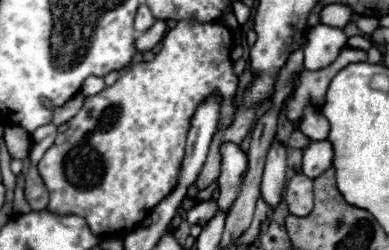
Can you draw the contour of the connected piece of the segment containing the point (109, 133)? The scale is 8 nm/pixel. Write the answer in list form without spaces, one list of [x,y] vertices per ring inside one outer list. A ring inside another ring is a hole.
[[[189,18],[189,20],[179,20],[175,24],[175,28],[171,28],[165,36],[163,36],[163,48],[161,52],[155,54],[155,58],[151,62],[139,62],[139,64],[133,64],[133,66],[127,66],[121,70],[121,76],[117,78],[117,82],[113,86],[107,86],[105,90],[101,90],[99,94],[95,96],[87,96],[81,110],[67,122],[67,130],[59,132],[57,138],[55,138],[55,144],[45,152],[45,156],[41,158],[39,162],[39,174],[49,190],[49,206],[47,210],[49,212],[57,212],[57,214],[77,214],[77,216],[83,216],[89,224],[89,228],[95,232],[95,234],[117,234],[117,232],[131,232],[135,230],[141,220],[151,212],[151,208],[155,208],[173,188],[175,188],[175,182],[177,182],[177,176],[179,176],[179,168],[181,168],[181,160],[183,160],[183,154],[185,154],[185,138],[187,138],[187,132],[189,132],[189,124],[191,124],[191,118],[193,118],[193,112],[197,110],[199,104],[205,102],[207,96],[213,96],[217,94],[221,100],[219,100],[219,124],[221,126],[229,126],[233,122],[233,116],[235,116],[235,94],[237,94],[237,86],[239,86],[239,78],[237,74],[233,72],[233,60],[231,60],[231,44],[233,44],[233,38],[231,38],[231,30],[225,26],[223,20],[215,20],[215,22],[197,22],[195,18]]]

